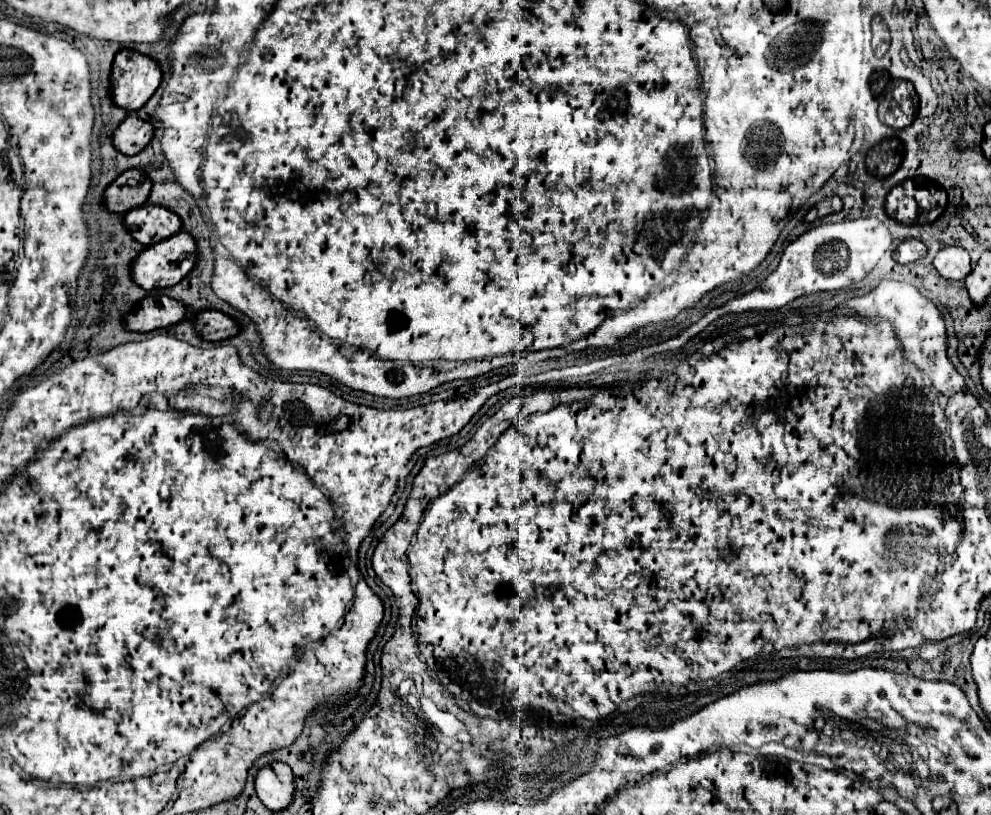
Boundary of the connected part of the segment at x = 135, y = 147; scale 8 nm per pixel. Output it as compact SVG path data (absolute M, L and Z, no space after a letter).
M128 115L114 131L114 145L118 151L126 155L136 155L152 141L152 137L154 137L152 123Z

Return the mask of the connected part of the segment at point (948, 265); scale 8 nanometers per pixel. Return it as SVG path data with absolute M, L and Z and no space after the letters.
M946 245L934 257L934 267L948 281L962 281L970 271L970 255L958 245Z

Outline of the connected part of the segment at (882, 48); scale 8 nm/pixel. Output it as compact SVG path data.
M876 15L872 19L872 49L876 53L876 57L882 57L890 47L890 31L888 25L884 23L884 19L880 15Z

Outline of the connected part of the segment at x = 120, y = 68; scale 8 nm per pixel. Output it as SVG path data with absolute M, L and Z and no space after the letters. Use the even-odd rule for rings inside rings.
M120 49L112 67L112 99L126 111L138 111L158 89L162 69L158 61L134 49Z

